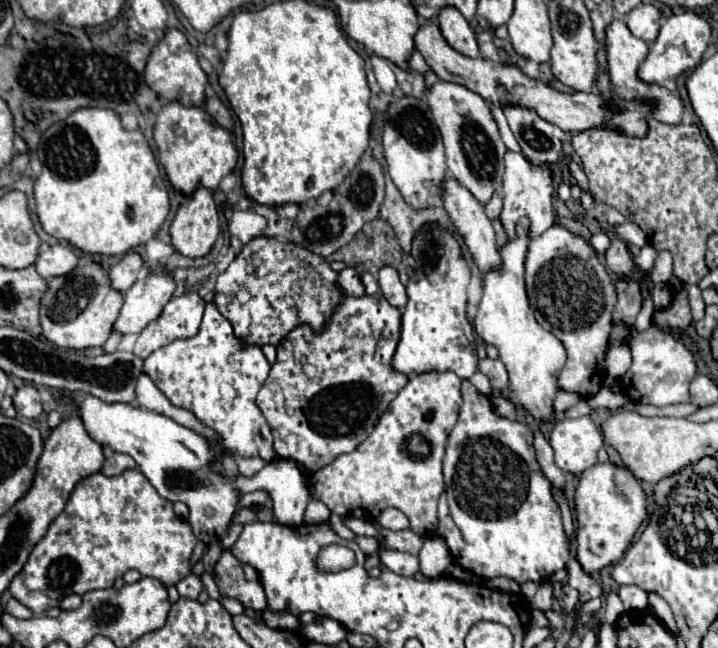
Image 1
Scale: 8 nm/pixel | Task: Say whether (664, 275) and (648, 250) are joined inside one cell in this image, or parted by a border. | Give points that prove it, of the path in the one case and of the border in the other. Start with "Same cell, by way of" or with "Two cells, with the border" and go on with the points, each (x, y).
Two cells, with the border (647, 276), (652, 271), (655, 259), (657, 258), (657, 255), (659, 253)

